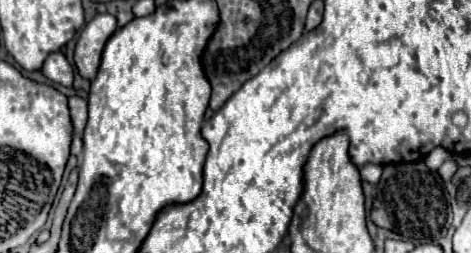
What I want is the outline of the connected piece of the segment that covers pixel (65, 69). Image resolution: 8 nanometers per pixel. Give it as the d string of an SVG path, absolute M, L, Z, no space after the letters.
M54 52L48 56L44 68L42 68L42 74L46 78L50 78L52 82L58 82L66 88L72 88L72 82L74 82L74 70L70 66L70 62L64 58L64 54L60 52Z

